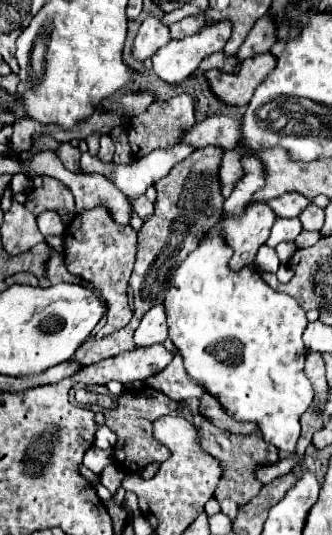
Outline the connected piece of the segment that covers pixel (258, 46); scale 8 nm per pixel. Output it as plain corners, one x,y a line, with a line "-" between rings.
263,16
255,22
255,26
251,28
249,36
245,38
245,42
241,44
239,52
237,52
237,66
233,70
233,74
239,72
239,66
245,58
251,58
251,56
257,56
257,54
263,54
263,52
269,52
271,46
275,42
275,26
273,26
273,20
269,16

